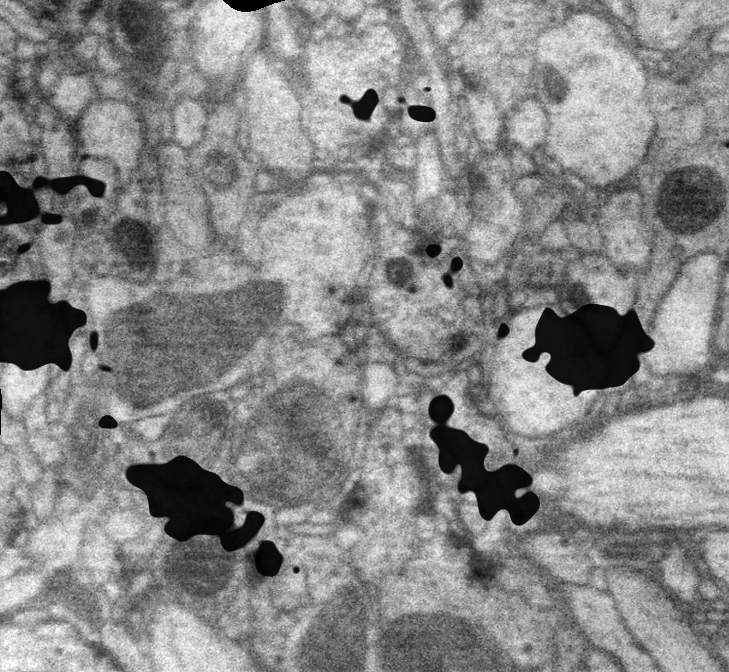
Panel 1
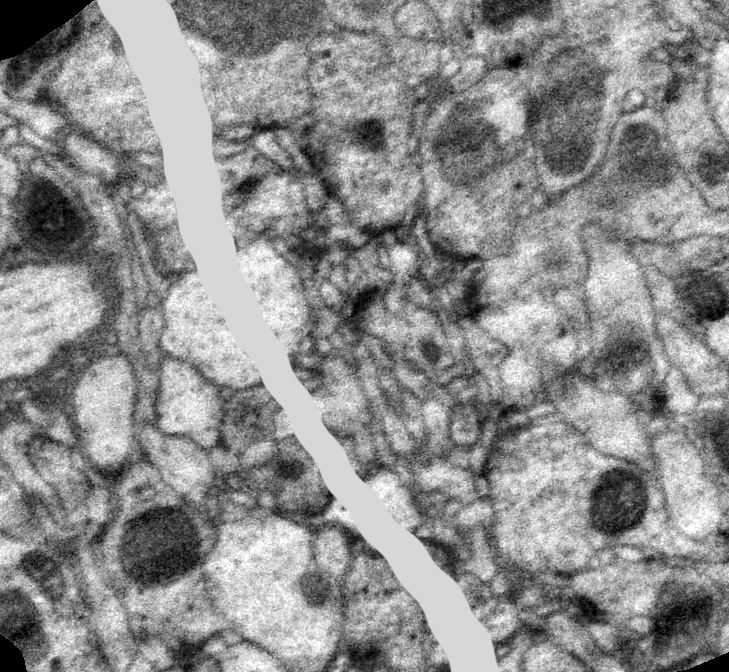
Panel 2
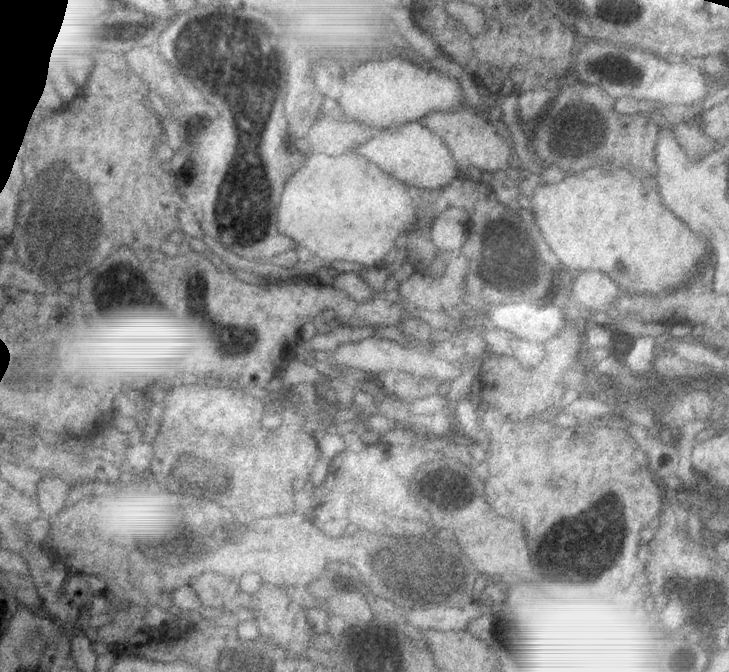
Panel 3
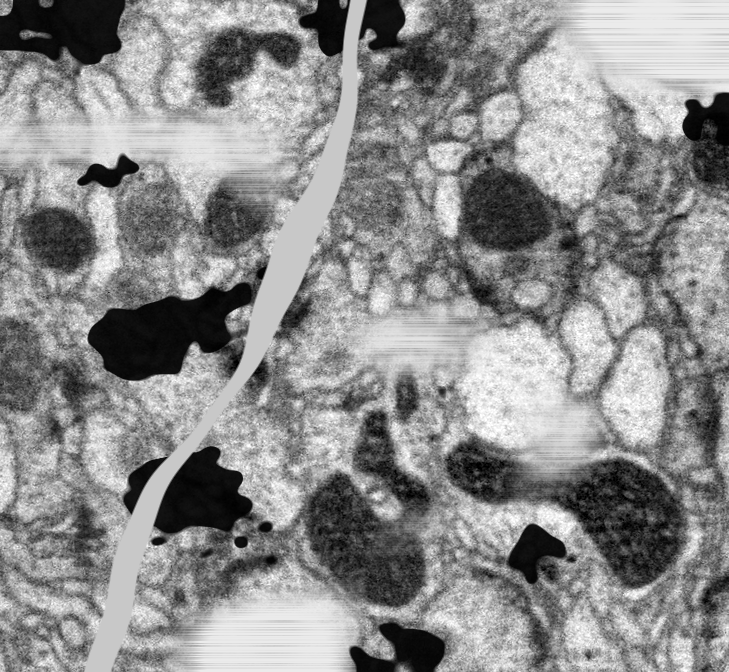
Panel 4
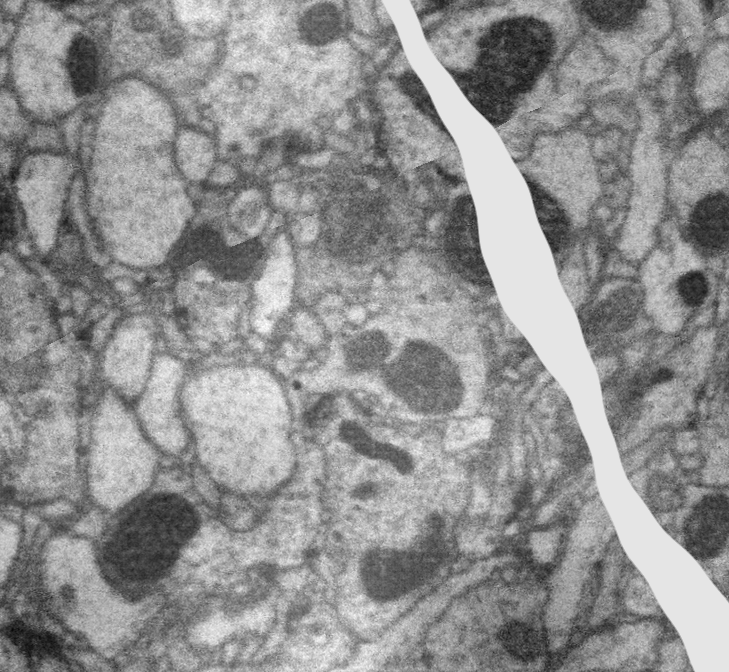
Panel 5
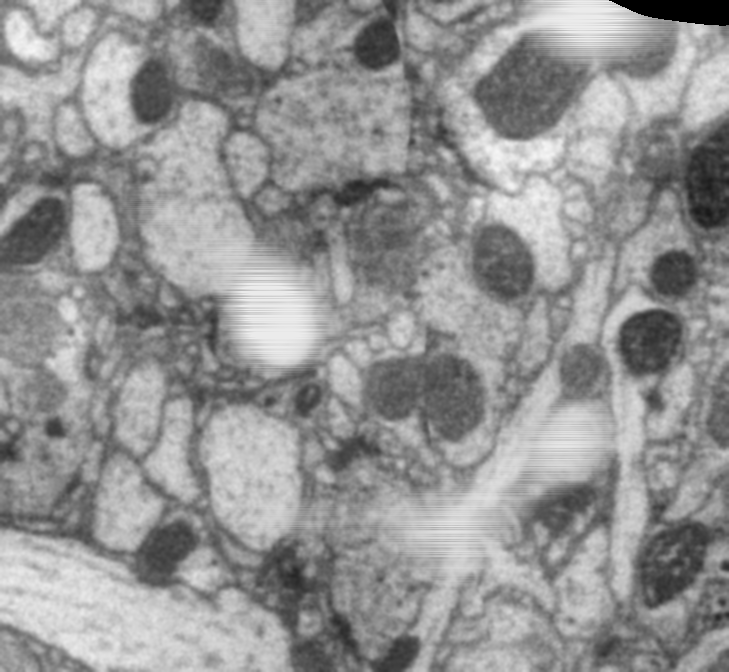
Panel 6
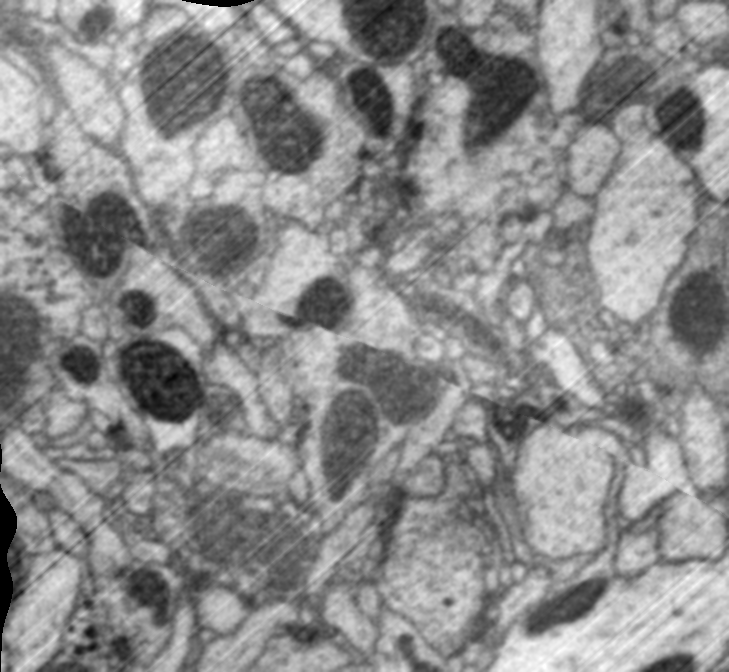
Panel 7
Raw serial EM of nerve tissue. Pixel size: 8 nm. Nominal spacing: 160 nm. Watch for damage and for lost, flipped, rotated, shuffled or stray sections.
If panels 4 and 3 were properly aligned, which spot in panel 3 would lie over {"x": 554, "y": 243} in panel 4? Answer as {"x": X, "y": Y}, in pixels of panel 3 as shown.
{"x": 481, "y": 197}

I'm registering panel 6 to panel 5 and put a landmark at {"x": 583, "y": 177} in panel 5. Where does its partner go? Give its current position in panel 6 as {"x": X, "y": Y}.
{"x": 554, "y": 211}

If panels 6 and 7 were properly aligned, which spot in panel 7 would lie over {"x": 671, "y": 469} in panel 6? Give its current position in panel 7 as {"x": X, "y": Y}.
{"x": 133, "y": 493}

